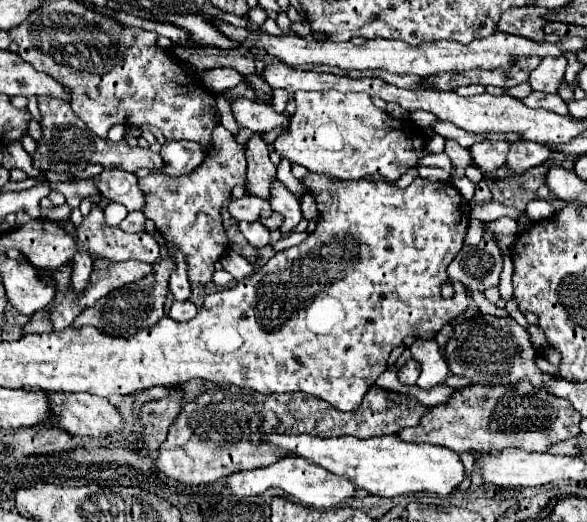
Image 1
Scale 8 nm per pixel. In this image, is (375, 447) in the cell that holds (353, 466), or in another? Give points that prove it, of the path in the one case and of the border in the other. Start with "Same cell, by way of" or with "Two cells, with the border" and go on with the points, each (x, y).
Same cell, by way of (360, 451)

